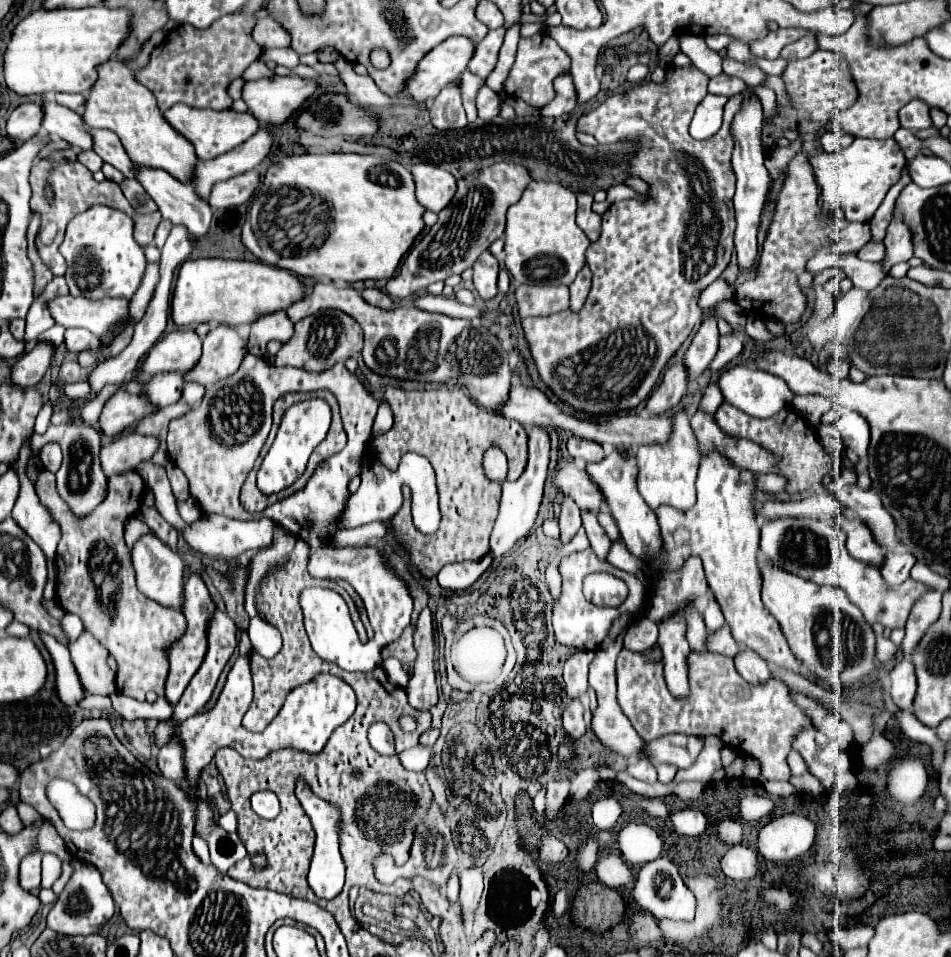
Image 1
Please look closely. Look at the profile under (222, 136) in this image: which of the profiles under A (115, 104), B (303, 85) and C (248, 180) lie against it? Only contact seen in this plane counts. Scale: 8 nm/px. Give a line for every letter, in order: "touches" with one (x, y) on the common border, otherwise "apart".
A: touches (181, 135)
B: touches (256, 117)
C: apart

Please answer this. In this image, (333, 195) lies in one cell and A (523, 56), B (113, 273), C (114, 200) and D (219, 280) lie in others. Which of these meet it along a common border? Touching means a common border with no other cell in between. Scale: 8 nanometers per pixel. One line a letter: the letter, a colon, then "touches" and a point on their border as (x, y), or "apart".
A: apart
B: apart
C: apart
D: touches (279, 267)

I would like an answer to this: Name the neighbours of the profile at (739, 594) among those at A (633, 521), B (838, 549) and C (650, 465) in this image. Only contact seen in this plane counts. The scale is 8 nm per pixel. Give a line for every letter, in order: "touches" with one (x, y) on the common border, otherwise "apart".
A: touches (659, 531)
B: touches (760, 538)
C: touches (695, 489)

